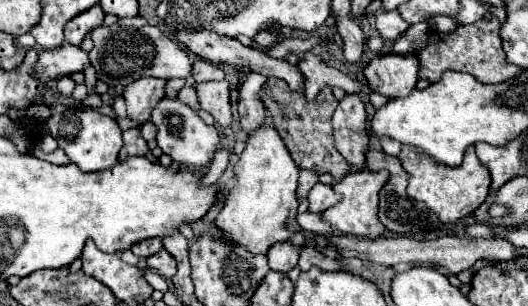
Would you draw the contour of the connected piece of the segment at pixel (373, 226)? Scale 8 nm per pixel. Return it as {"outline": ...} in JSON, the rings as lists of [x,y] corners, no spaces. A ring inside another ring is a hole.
{"outline":[[[355,171],[349,173],[341,179],[341,183],[337,183],[333,189],[335,193],[341,195],[341,201],[333,207],[329,207],[323,213],[323,221],[327,221],[333,229],[337,229],[337,233],[341,235],[349,235],[349,237],[359,237],[359,239],[377,239],[382,236],[386,230],[385,226],[377,217],[377,207],[379,207],[379,191],[385,185],[385,181],[389,179],[387,171]]]}

